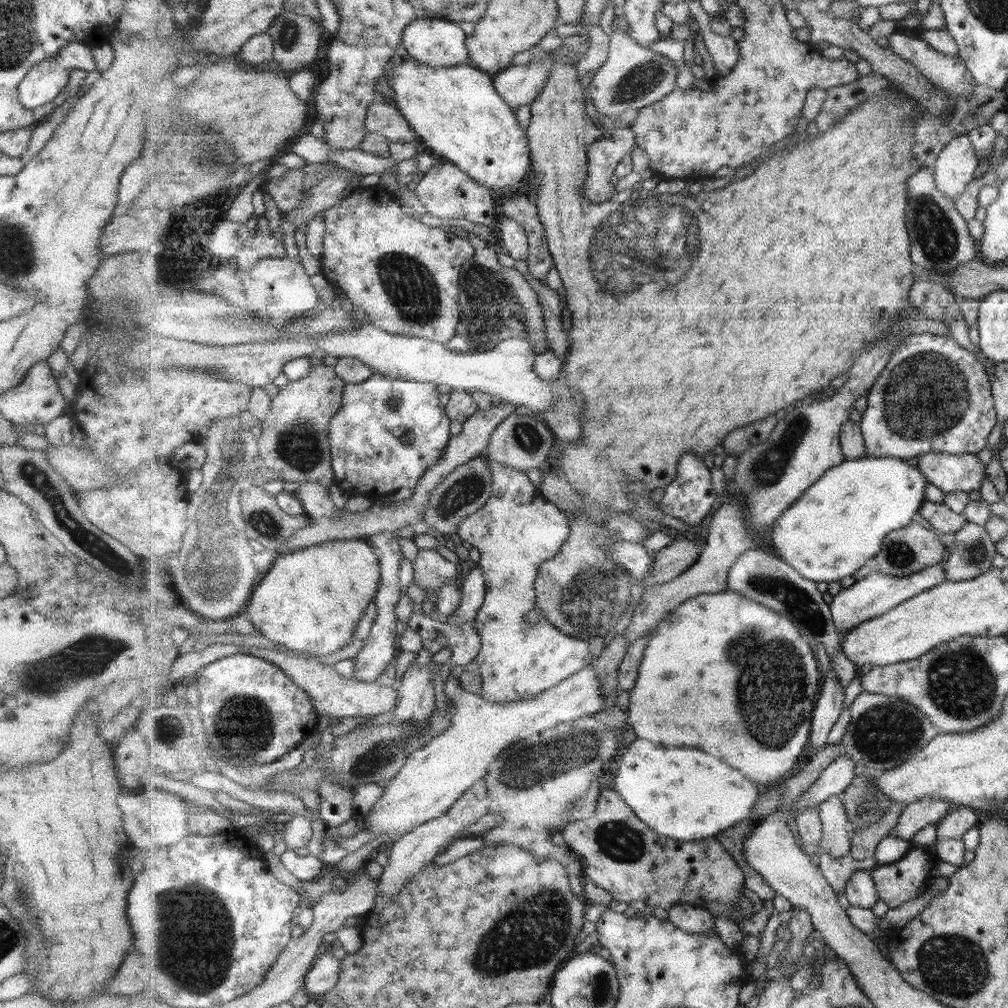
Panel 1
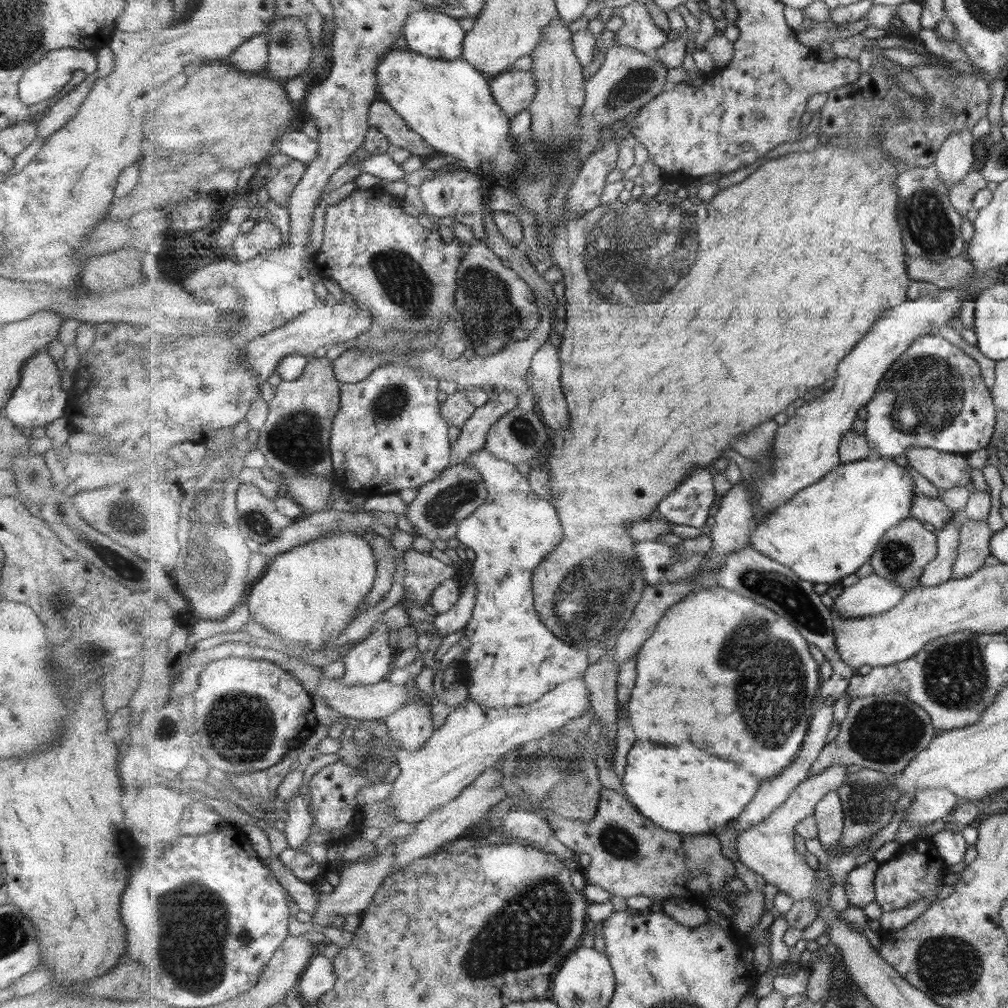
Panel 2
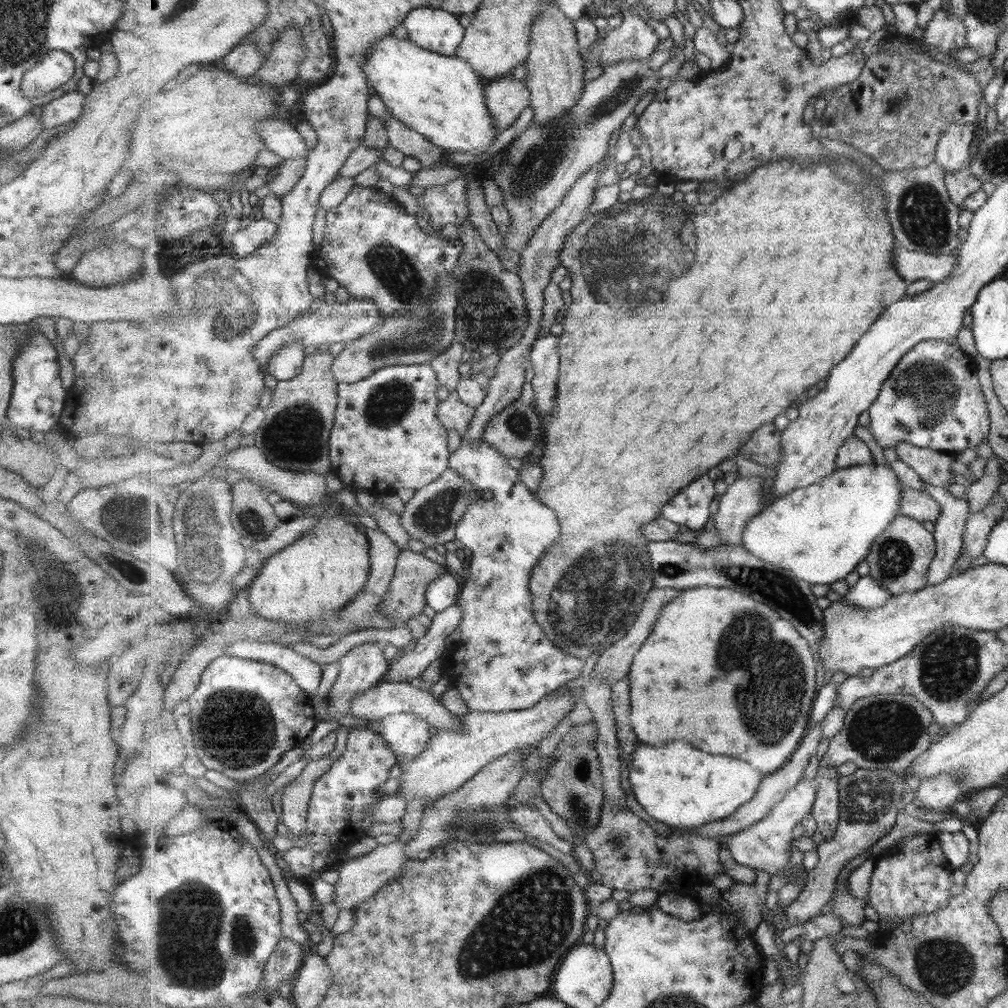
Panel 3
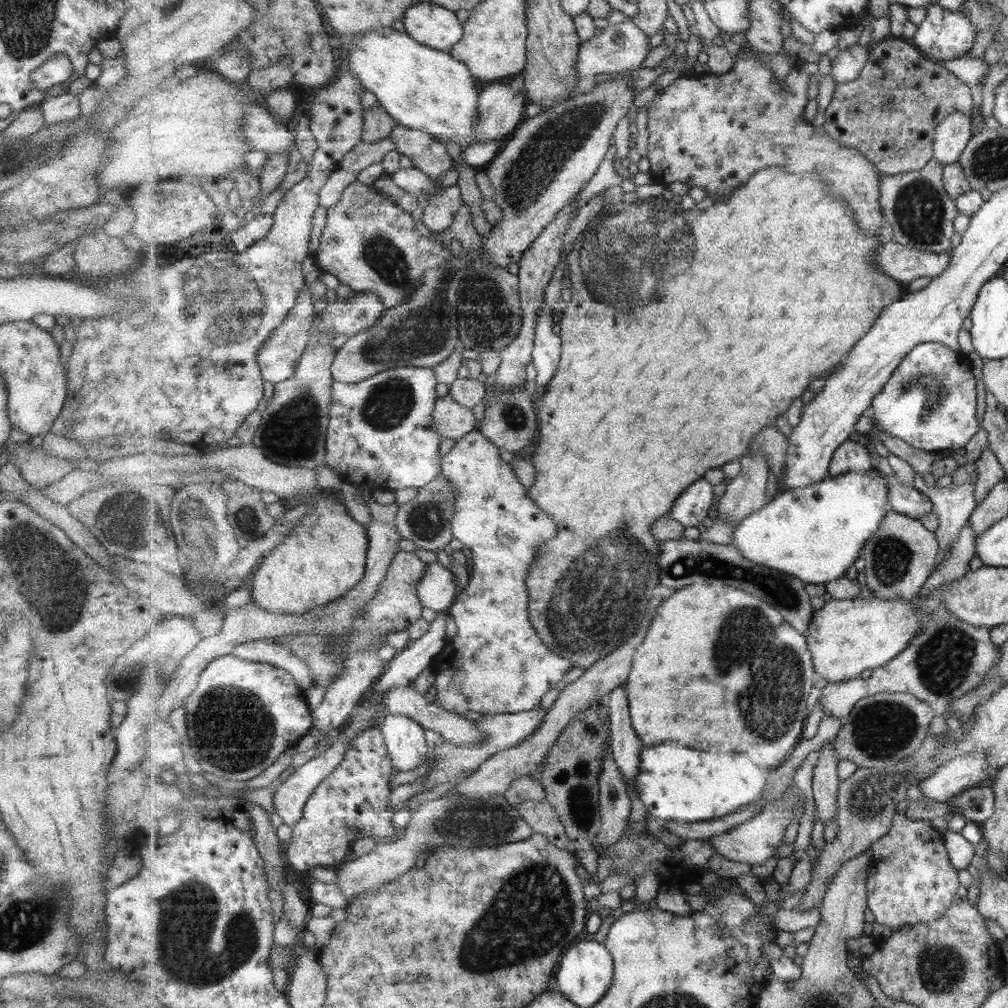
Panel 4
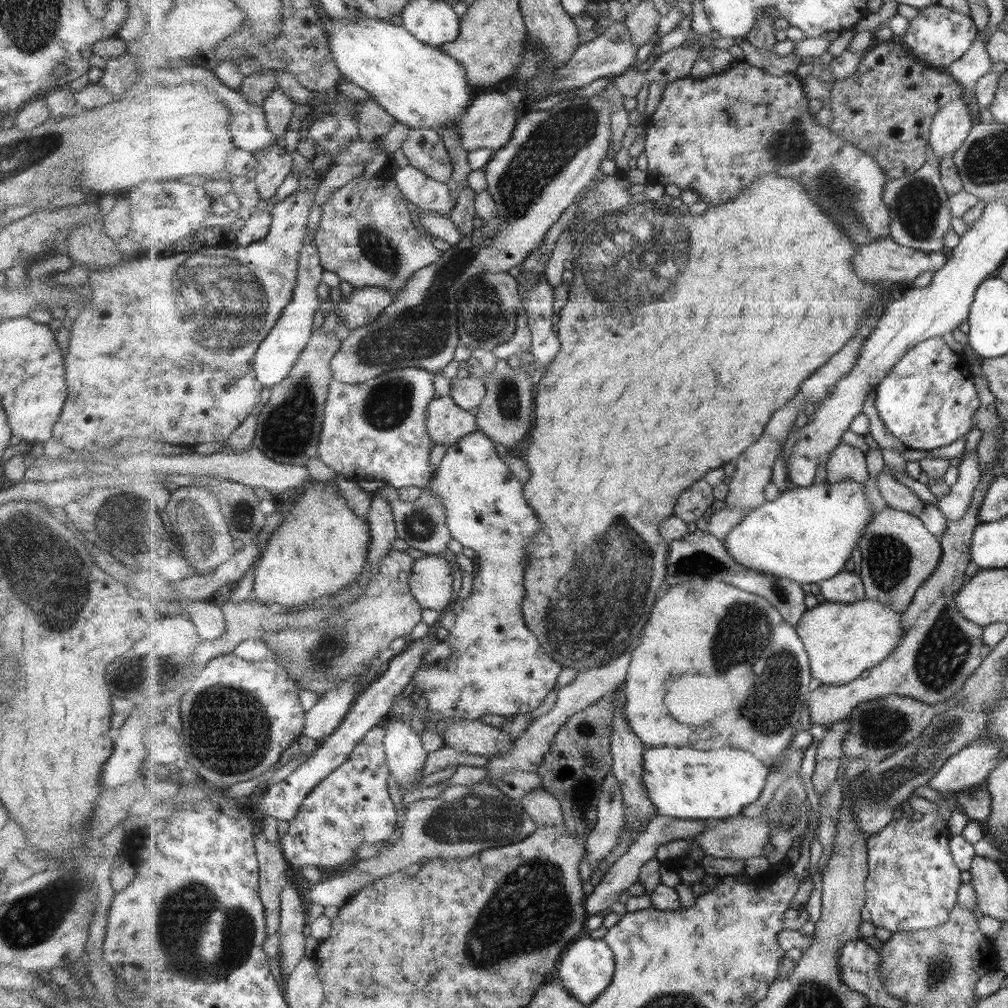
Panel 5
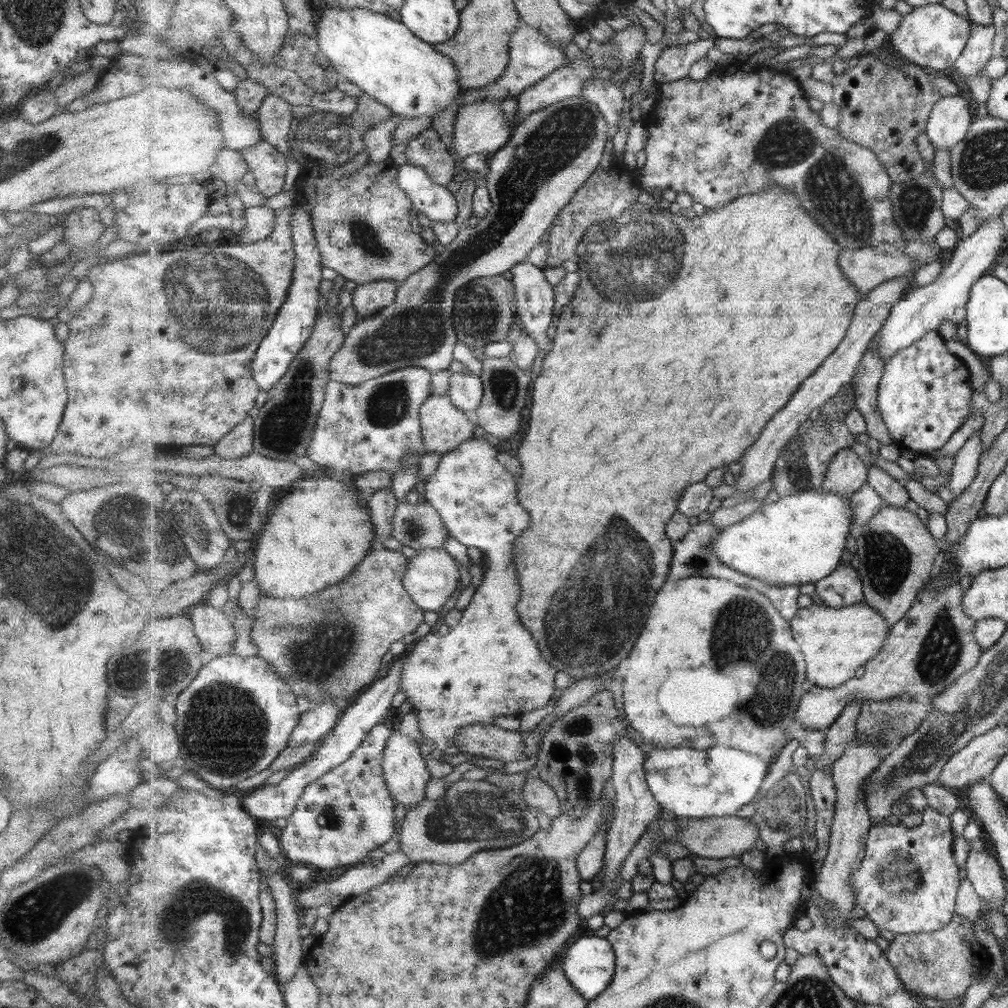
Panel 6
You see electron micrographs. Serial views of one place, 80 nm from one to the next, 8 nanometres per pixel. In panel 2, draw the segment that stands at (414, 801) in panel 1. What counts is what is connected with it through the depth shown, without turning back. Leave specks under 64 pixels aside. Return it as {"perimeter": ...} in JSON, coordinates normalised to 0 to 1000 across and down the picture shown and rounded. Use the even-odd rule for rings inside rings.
{"perimeter":[[[579,670],[556,679],[540,688],[533,696],[507,702],[477,700],[468,692],[462,698],[445,705],[440,717],[430,726],[418,744],[406,746],[389,738],[383,718],[366,719],[368,729],[384,737],[386,744],[395,750],[398,767],[394,770],[388,790],[382,798],[389,802],[392,813],[416,817],[422,811],[438,804],[445,795],[456,790],[468,776],[483,763],[489,762],[499,750],[516,740],[541,732],[546,726],[555,724],[568,712],[587,703],[587,693]]]}

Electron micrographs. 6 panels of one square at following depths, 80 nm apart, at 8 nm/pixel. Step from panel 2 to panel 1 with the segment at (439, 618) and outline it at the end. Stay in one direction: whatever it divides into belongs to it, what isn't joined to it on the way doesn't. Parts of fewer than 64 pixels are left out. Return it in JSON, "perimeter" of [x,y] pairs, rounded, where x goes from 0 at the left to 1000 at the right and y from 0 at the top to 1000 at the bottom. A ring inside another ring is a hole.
{"perimeter":[[[476,561],[466,565],[466,568],[456,577],[456,581],[458,586],[457,601],[446,612],[442,611],[441,617],[443,619],[455,621],[472,615],[482,590],[482,577]]]}

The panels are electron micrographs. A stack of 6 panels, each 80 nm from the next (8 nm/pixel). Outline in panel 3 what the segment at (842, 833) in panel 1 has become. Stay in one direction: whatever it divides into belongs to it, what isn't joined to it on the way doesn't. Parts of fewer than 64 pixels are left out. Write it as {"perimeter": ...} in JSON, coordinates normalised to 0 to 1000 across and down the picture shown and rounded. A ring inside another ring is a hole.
{"perimeter":[[[814,761],[812,762],[809,771],[812,776],[812,785],[805,809],[818,834],[824,835],[828,831],[833,816],[832,773],[834,770],[828,761]]]}

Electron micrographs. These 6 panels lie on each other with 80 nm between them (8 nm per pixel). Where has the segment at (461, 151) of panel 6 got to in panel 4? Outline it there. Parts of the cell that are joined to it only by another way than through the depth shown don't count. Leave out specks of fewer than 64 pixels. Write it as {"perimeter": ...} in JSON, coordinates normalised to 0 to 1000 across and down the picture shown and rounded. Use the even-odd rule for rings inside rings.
{"perimeter":[[[486,82],[476,93],[476,123],[472,125],[474,142],[503,139],[521,118],[522,90],[515,91],[496,82]]]}

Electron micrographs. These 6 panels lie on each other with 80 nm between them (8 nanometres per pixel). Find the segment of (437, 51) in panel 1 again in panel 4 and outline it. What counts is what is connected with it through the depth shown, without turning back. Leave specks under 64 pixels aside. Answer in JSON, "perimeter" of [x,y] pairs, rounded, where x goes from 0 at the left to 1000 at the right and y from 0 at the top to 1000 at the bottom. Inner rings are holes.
{"perimeter":[[[415,2],[406,7],[400,23],[406,36],[434,50],[444,52],[460,37],[460,26],[451,11],[431,2]]]}

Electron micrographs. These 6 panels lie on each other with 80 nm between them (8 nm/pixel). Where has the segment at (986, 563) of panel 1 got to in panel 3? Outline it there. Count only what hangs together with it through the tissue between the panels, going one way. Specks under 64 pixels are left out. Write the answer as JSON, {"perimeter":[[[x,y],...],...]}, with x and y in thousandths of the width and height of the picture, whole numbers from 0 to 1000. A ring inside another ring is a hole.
{"perimeter":[[[989,489],[981,496],[980,502],[975,504],[975,508],[960,511],[954,530],[953,551],[947,557],[949,567],[965,563],[962,562],[963,556],[975,550],[980,530],[988,520],[988,516],[995,514],[997,502],[999,501],[995,498],[995,494]]]}

